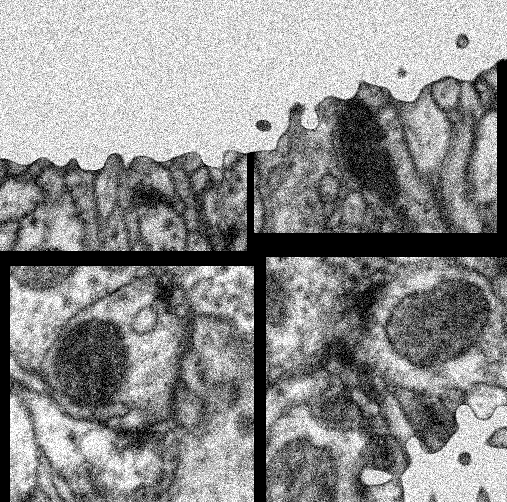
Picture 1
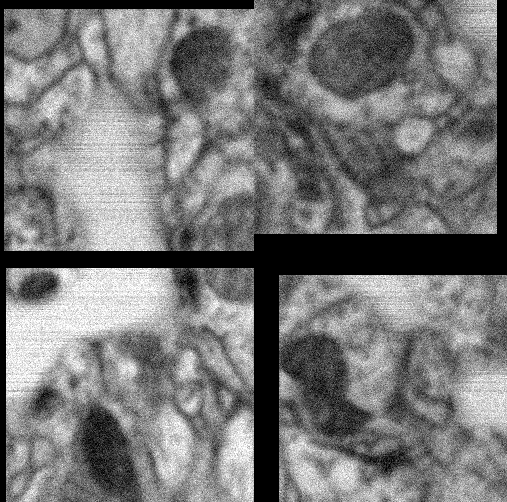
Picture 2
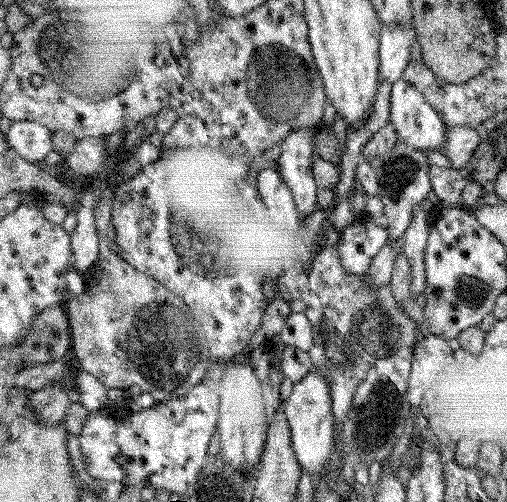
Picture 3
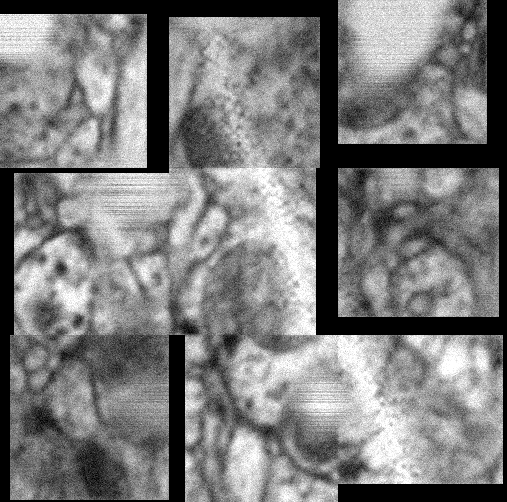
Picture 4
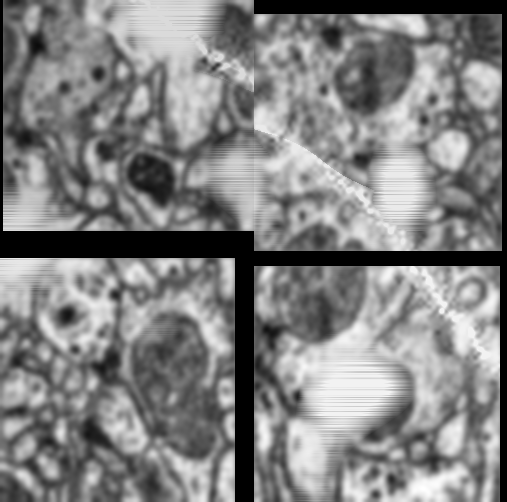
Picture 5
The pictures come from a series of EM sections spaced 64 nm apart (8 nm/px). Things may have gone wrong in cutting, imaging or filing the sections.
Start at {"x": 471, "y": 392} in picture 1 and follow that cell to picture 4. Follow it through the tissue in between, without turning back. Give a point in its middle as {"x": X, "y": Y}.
{"x": 441, "y": 181}

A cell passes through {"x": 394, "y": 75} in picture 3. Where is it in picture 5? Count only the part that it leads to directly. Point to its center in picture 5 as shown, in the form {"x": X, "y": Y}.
{"x": 106, "y": 18}

